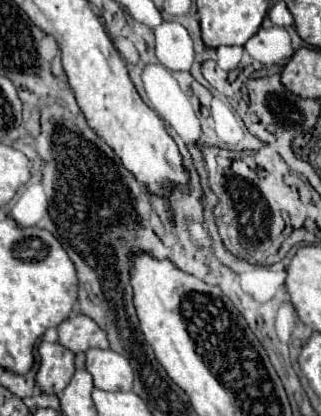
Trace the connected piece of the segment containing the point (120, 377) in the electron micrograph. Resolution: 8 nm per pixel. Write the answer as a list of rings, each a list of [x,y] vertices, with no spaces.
[[[89,349],[87,371],[93,375],[97,389],[131,391],[133,387],[131,363],[111,349]]]

